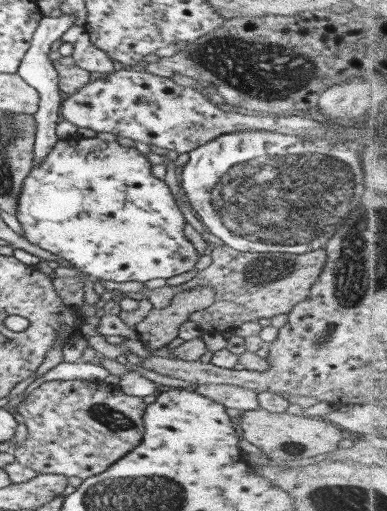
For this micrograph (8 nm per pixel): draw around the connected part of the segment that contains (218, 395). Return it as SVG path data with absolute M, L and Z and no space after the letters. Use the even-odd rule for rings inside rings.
M197 385L194 388L198 394L216 401L226 408L240 410L244 413L247 410L258 410L258 393L246 388L238 388L232 385Z

